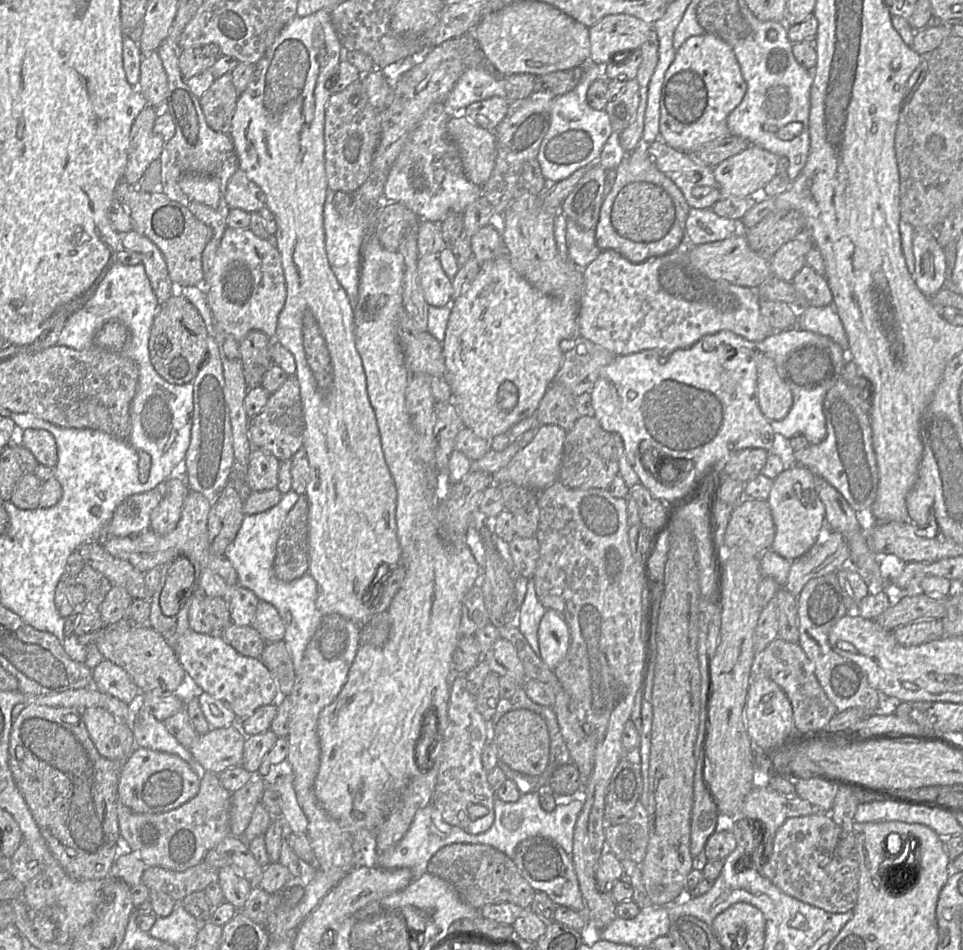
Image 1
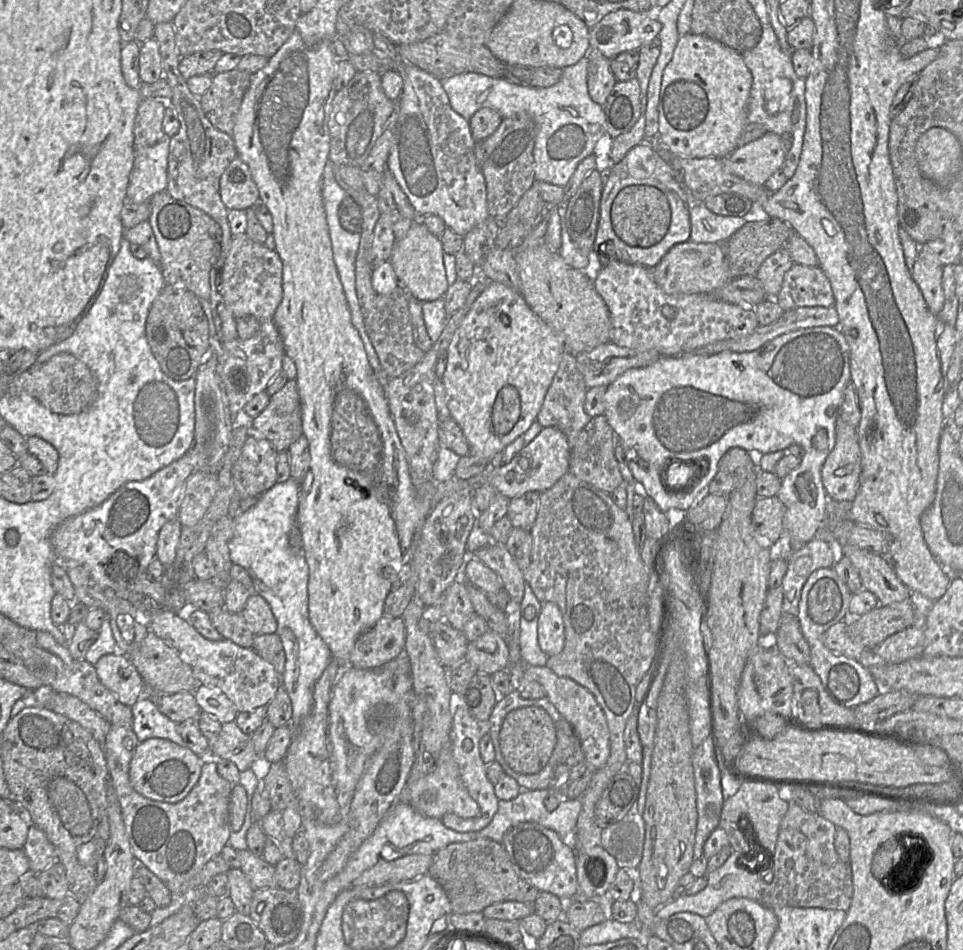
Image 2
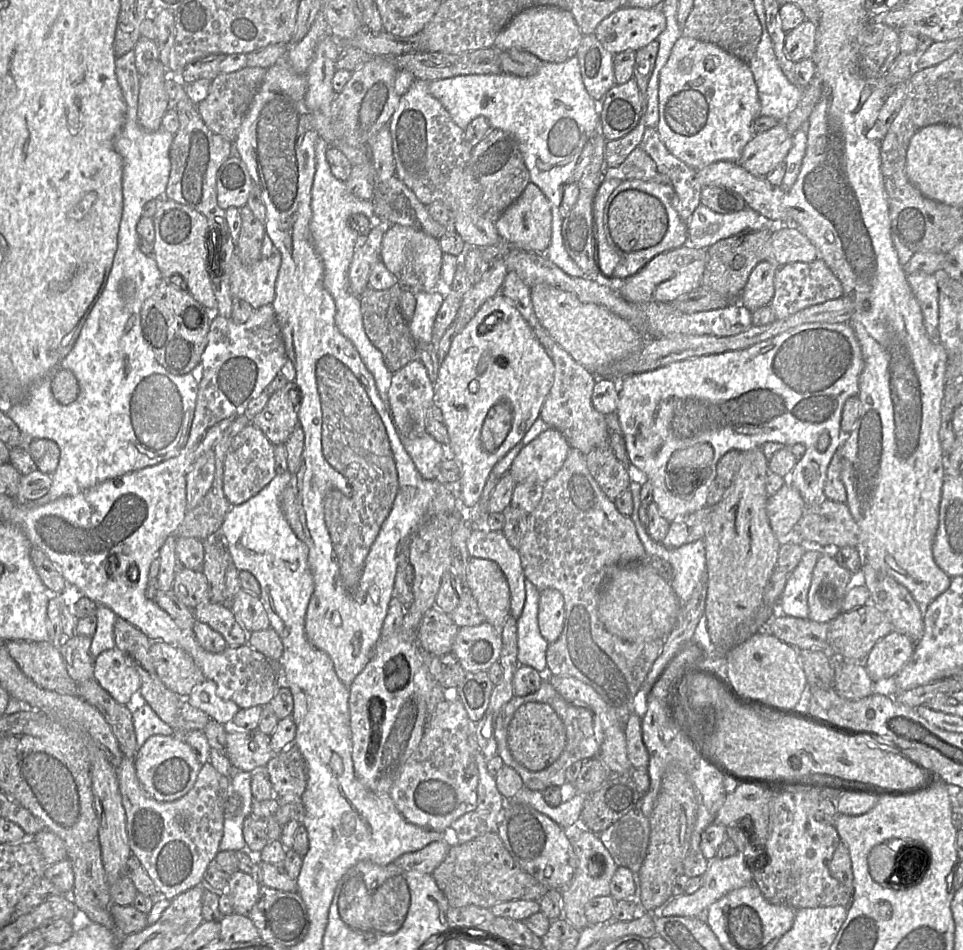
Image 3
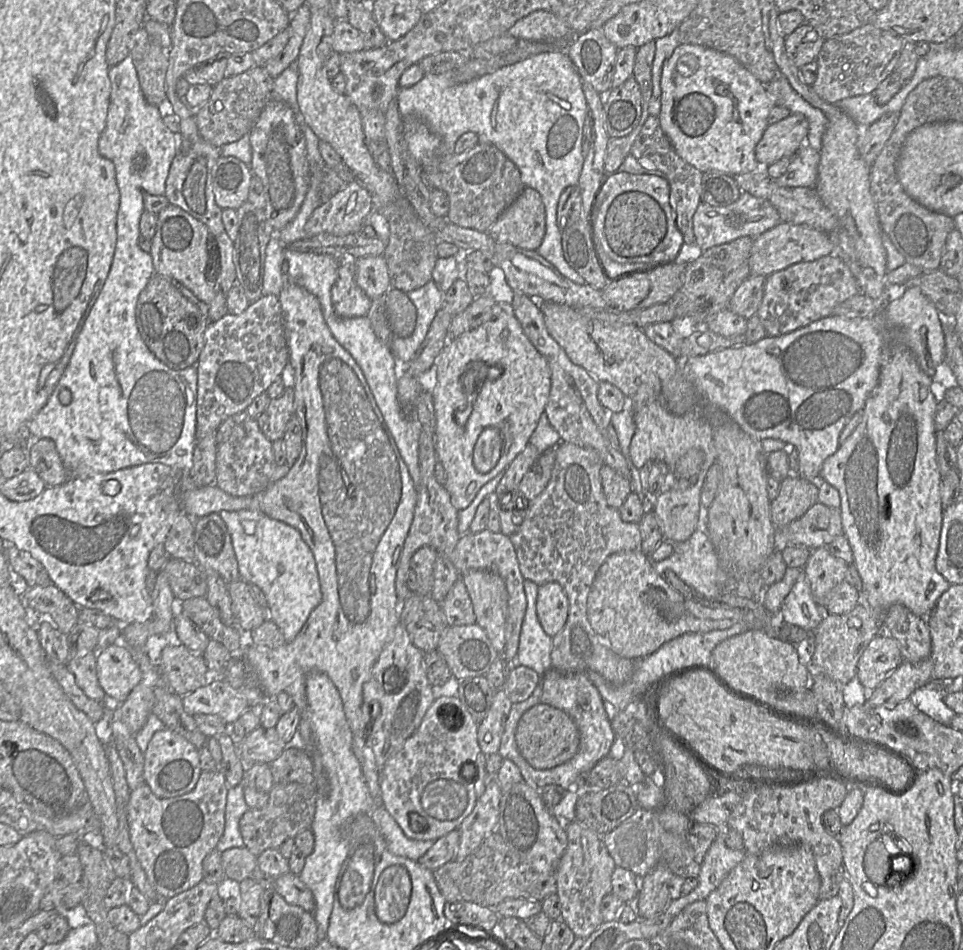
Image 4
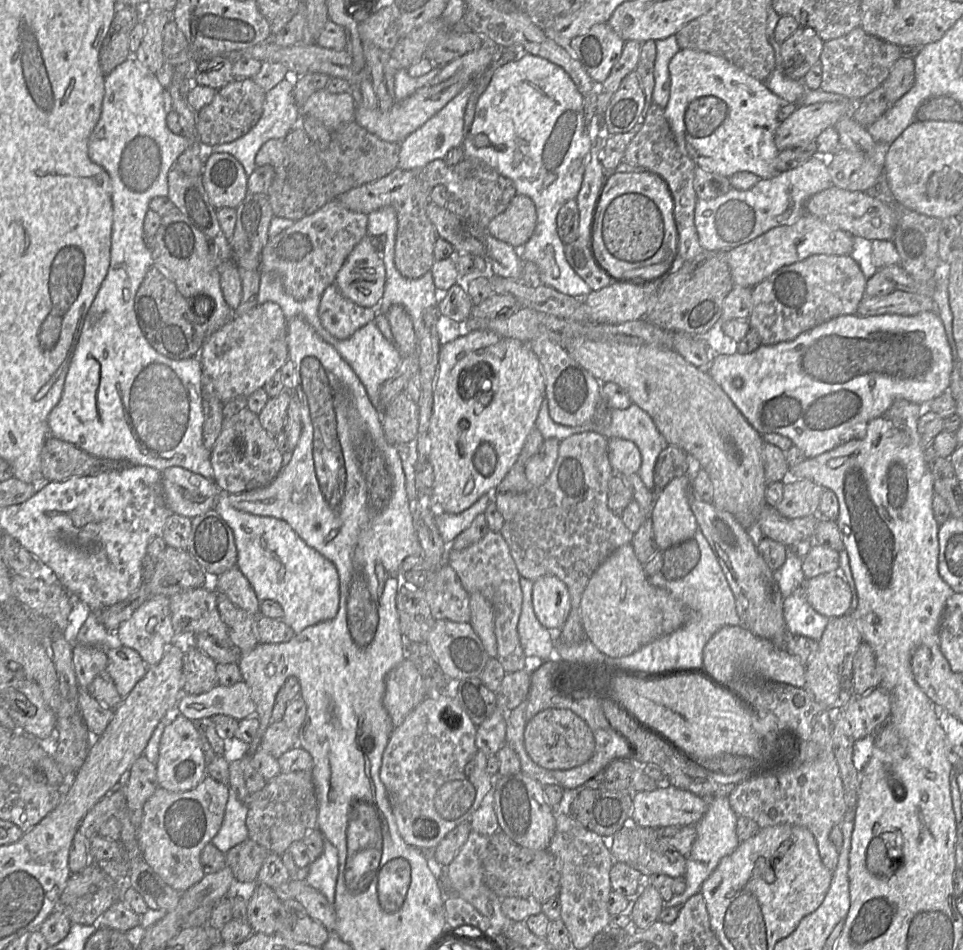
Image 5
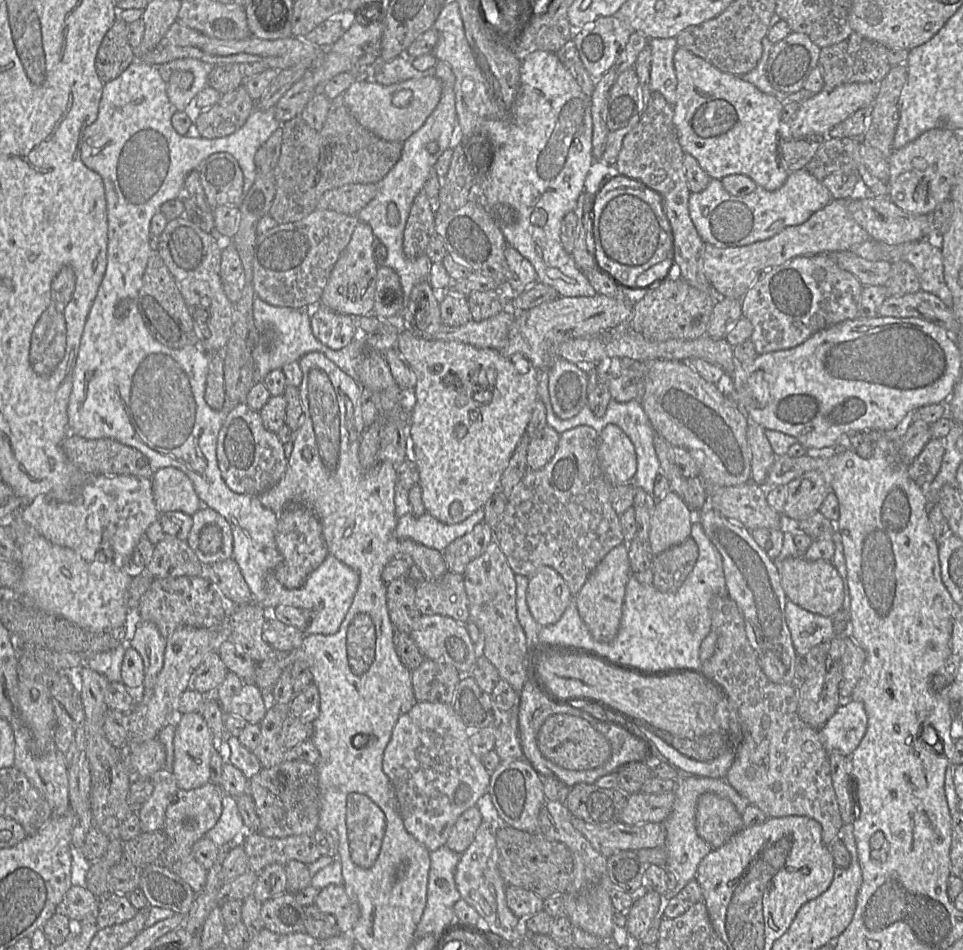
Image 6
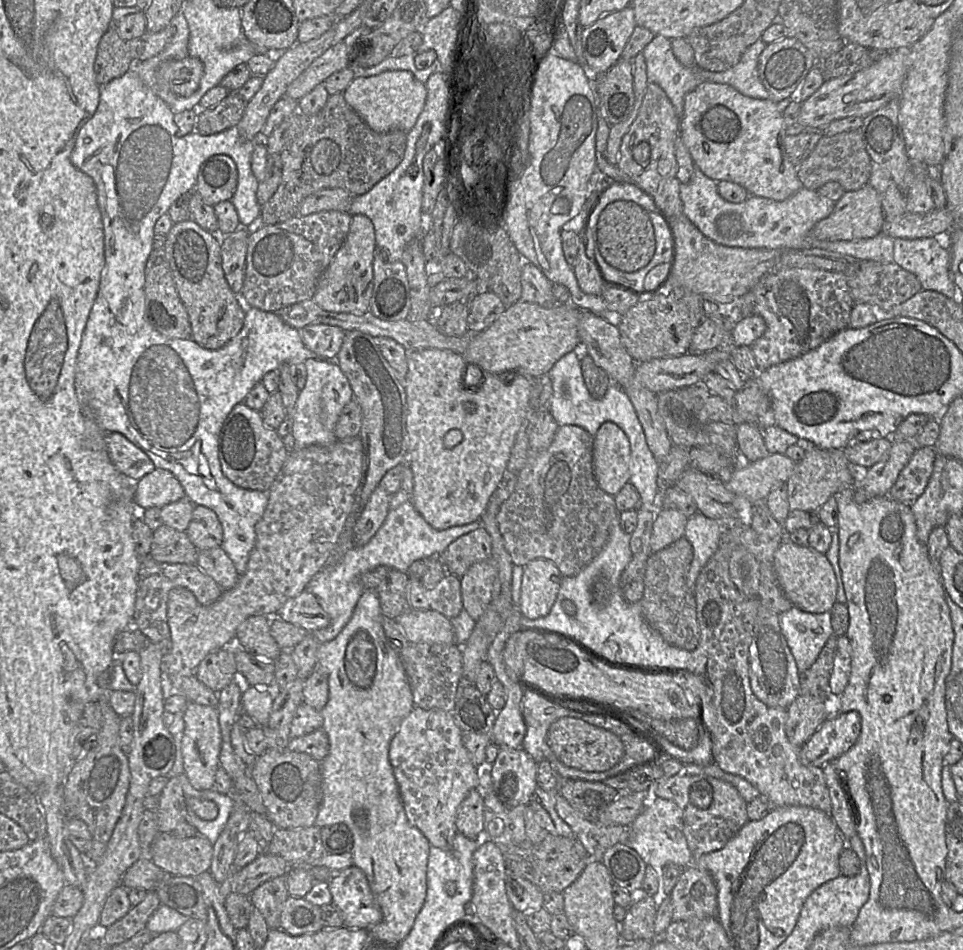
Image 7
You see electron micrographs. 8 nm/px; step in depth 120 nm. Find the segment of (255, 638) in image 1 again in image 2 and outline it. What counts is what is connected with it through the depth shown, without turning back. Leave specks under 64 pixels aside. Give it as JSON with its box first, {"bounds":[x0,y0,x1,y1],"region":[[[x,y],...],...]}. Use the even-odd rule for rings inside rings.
{"bounds":[209,608,254,648],"region":[[[225,608],[209,614],[212,625],[223,639],[230,640],[243,648],[252,648],[254,633],[239,613],[231,613]]]}

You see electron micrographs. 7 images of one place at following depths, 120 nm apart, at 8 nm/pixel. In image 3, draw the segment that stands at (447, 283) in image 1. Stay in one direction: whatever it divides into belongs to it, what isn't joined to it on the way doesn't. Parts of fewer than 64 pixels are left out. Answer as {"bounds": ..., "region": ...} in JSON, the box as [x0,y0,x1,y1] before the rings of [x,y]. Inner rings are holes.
{"bounds":[381,225,442,292],"region":[[[391,225],[383,237],[381,261],[398,283],[413,292],[437,290],[441,279],[442,257],[439,240],[412,227]]]}

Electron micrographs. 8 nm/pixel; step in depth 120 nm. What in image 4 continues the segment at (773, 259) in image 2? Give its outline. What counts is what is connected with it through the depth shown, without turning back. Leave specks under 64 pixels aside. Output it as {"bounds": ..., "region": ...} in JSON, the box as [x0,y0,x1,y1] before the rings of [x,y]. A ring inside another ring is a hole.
{"bounds":[728,275,765,319],"region":[[[749,275],[734,292],[728,308],[749,319],[757,313],[764,294],[765,276]]]}

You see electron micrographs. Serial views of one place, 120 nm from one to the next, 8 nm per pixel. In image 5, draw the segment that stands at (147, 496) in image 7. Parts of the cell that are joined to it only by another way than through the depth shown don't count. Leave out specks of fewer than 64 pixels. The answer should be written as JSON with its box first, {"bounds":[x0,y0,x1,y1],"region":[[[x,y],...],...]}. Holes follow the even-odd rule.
{"bounds":[161,466,220,519],"region":[[[178,466],[161,472],[161,484],[171,513],[190,519],[214,509],[220,493],[213,480]]]}

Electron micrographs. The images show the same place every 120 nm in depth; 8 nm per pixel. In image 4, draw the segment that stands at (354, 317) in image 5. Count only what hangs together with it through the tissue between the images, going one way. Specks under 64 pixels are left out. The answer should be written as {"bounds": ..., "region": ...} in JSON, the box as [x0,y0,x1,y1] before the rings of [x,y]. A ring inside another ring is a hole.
{"bounds":[331,258,372,318],"region":[[[358,258],[339,260],[337,279],[331,289],[334,312],[342,318],[367,316],[372,302],[356,283],[356,259]]]}

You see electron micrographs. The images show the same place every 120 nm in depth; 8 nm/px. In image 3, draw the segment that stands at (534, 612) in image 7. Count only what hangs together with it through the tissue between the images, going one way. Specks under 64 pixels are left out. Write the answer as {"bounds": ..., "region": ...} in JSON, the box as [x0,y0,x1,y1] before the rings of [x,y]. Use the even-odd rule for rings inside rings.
{"bounds":[538,588,565,644],"region":[[[546,588],[540,592],[538,626],[543,638],[550,644],[560,636],[565,620],[564,598],[560,591]]]}

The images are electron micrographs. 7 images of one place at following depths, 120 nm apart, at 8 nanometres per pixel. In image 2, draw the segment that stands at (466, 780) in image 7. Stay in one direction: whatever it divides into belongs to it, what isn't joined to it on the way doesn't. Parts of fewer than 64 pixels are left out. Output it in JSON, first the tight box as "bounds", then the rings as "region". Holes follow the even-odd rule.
{"bounds":[399,744,480,819],"region":[[[451,744],[442,748],[432,771],[412,785],[406,785],[399,800],[409,803],[420,814],[432,818],[441,819],[447,813],[454,813],[462,818],[473,818],[480,814],[478,803],[469,795],[461,780],[458,765],[453,758]]]}

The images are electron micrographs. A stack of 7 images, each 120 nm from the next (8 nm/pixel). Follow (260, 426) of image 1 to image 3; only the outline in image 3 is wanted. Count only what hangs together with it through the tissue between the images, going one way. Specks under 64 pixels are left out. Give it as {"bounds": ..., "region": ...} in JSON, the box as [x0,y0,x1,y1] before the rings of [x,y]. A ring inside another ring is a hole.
{"bounds":[251,382,300,445],"region":[[[287,382],[270,395],[265,407],[251,423],[259,428],[274,445],[284,444],[298,422],[300,394],[294,382]]]}

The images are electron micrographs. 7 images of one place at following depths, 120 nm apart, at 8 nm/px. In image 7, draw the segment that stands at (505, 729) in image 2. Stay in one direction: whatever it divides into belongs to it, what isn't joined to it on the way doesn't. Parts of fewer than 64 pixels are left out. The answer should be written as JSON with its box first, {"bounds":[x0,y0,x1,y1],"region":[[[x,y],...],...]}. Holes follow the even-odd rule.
{"bounds":[547,717,624,772],"region":[[[572,717],[559,718],[550,725],[547,744],[564,765],[585,772],[607,771],[615,766],[624,754],[623,743],[615,734]]]}

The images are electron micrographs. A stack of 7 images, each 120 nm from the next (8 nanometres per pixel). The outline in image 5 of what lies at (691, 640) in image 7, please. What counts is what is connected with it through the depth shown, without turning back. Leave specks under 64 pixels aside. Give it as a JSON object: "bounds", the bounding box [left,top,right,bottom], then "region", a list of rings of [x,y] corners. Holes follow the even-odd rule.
{"bounds":[661,537,700,580],"region":[[[694,537],[663,551],[661,573],[667,580],[685,577],[696,565],[700,557]]]}

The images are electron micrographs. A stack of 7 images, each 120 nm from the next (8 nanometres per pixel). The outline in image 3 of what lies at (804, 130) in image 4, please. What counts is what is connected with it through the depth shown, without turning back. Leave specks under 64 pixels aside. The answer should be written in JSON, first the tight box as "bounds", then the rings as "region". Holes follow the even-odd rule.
{"bounds":[738,122,793,177],"region":[[[779,122],[771,129],[754,135],[744,147],[738,163],[751,174],[758,177],[765,177],[786,159],[792,147],[793,135],[789,134],[785,123]]]}

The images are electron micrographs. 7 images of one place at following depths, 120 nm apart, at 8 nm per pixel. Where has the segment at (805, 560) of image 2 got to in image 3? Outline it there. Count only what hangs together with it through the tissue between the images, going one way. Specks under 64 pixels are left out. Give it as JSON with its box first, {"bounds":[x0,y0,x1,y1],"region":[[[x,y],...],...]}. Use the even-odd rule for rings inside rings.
{"bounds":[778,549,822,619],"region":[[[807,549],[799,565],[787,576],[784,592],[778,603],[778,613],[808,619],[808,592],[812,572],[822,549]]]}

